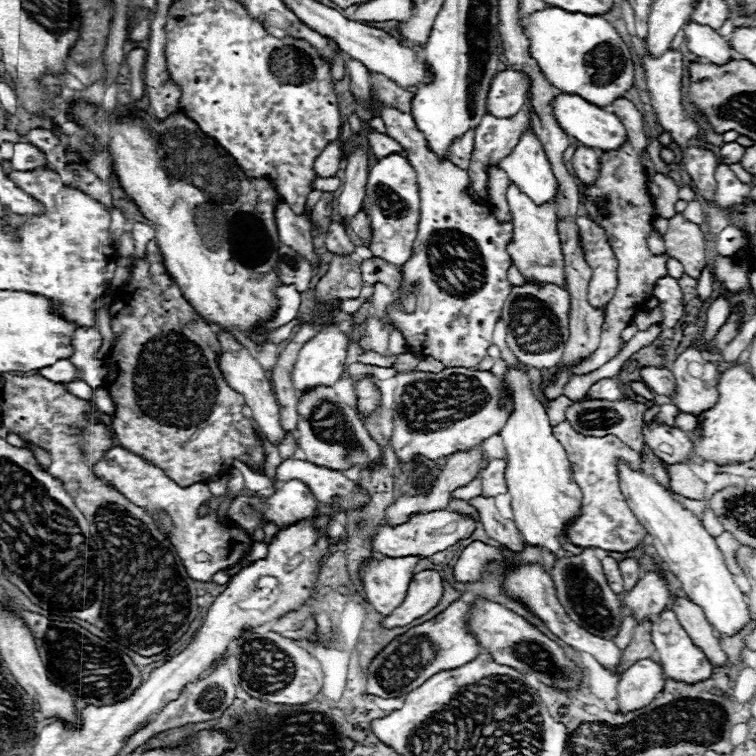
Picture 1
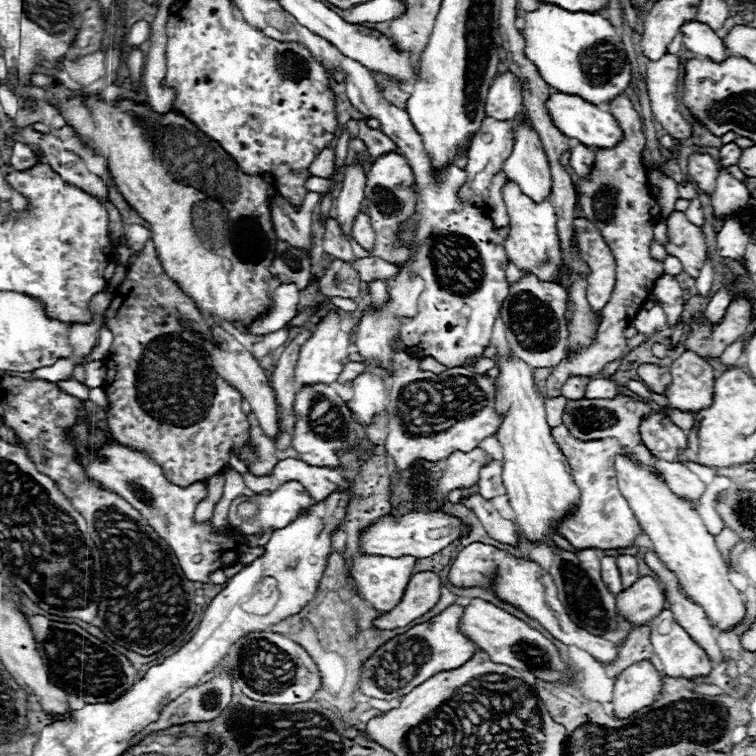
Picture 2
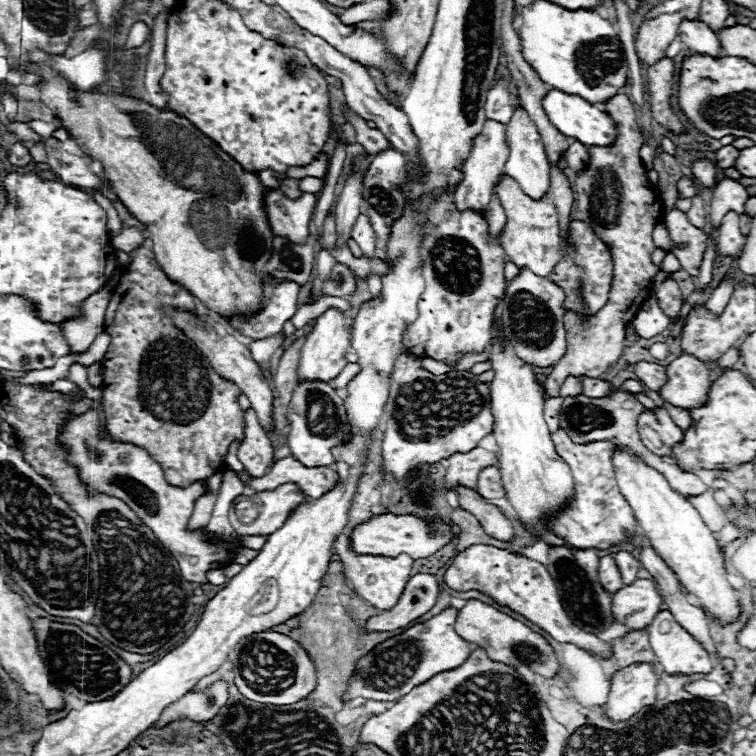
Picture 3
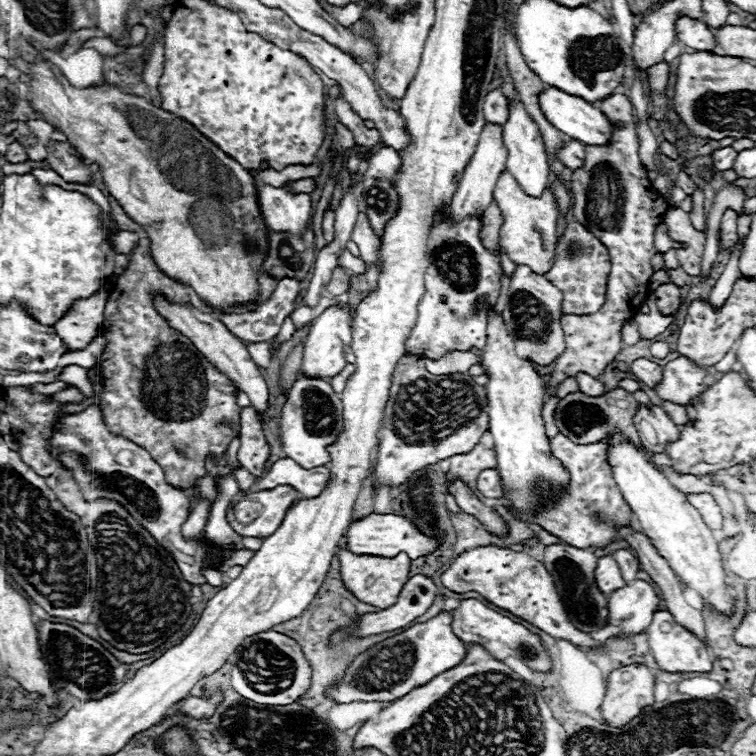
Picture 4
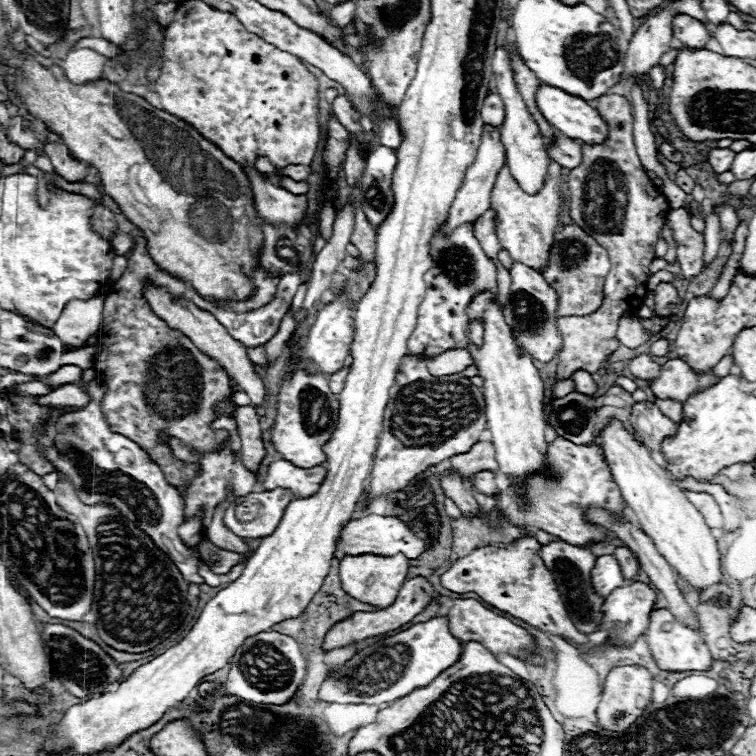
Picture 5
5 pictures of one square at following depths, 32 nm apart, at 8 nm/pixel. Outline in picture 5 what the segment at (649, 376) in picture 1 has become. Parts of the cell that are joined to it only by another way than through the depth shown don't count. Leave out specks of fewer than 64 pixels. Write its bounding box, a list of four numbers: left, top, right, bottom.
[628,354,660,382]

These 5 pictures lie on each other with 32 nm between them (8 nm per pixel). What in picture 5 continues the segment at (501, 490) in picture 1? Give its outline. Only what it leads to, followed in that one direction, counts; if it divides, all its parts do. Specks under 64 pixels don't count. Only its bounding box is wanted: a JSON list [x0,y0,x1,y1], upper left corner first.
[474,470,500,496]

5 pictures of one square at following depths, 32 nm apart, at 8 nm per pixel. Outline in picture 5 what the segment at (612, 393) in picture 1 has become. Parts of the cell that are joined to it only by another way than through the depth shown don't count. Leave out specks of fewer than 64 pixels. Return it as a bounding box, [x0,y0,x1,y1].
[572,370,598,394]

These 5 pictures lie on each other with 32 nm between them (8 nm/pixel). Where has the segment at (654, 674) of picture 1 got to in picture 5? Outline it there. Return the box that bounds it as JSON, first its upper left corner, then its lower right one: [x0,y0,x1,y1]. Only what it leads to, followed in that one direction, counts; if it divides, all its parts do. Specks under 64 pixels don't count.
[598,666,654,732]

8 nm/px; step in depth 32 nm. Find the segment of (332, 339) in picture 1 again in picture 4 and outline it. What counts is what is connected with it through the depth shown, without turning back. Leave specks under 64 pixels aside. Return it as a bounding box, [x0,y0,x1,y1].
[300,306,352,378]

